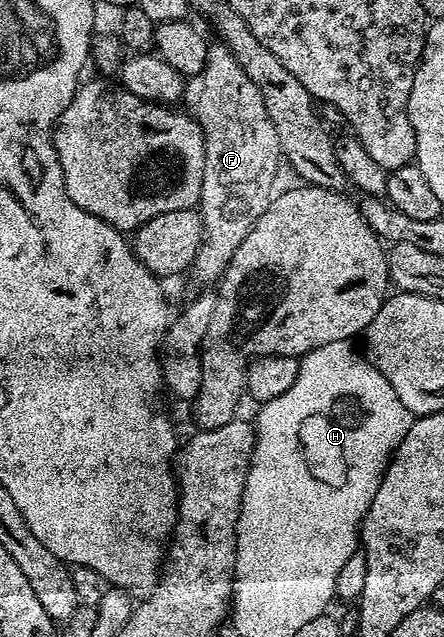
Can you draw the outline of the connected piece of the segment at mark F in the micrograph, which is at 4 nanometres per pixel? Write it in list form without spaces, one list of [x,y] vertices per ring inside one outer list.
[[[211,43],[206,49],[206,65],[200,77],[202,85],[198,88],[198,112],[196,119],[202,127],[202,137],[206,143],[206,161],[204,162],[204,182],[200,215],[202,217],[202,245],[192,265],[192,273],[198,280],[221,281],[226,267],[232,262],[232,254],[236,254],[236,246],[248,238],[248,230],[256,226],[256,222],[268,210],[271,200],[276,195],[274,183],[278,180],[278,160],[283,159],[280,150],[280,138],[276,138],[276,126],[272,126],[272,118],[268,118],[268,110],[264,110],[264,98],[244,74],[240,62],[226,48],[225,43]]]

